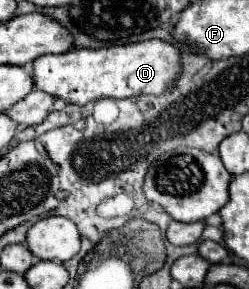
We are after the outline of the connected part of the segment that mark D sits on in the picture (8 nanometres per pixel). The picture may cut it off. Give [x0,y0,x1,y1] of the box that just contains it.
[32,40,180,106]

